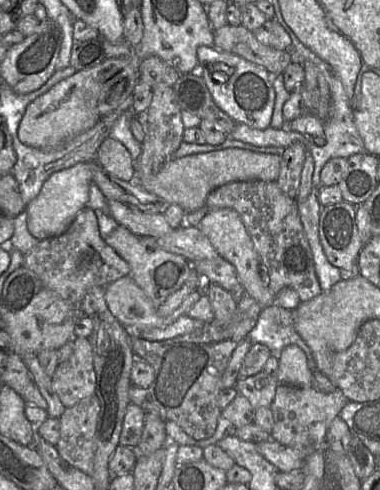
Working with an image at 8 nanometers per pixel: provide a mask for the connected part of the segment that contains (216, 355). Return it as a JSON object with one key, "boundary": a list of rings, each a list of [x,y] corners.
{"boundary":[[[244,291],[237,299],[237,308],[232,318],[224,324],[213,320],[188,334],[163,341],[150,341],[132,335],[135,358],[141,358],[152,366],[154,379],[147,389],[132,384],[129,391],[131,403],[145,412],[158,414],[163,420],[177,423],[195,440],[210,438],[222,412],[218,398],[223,390],[224,372],[237,345],[249,338],[262,308]]]}

